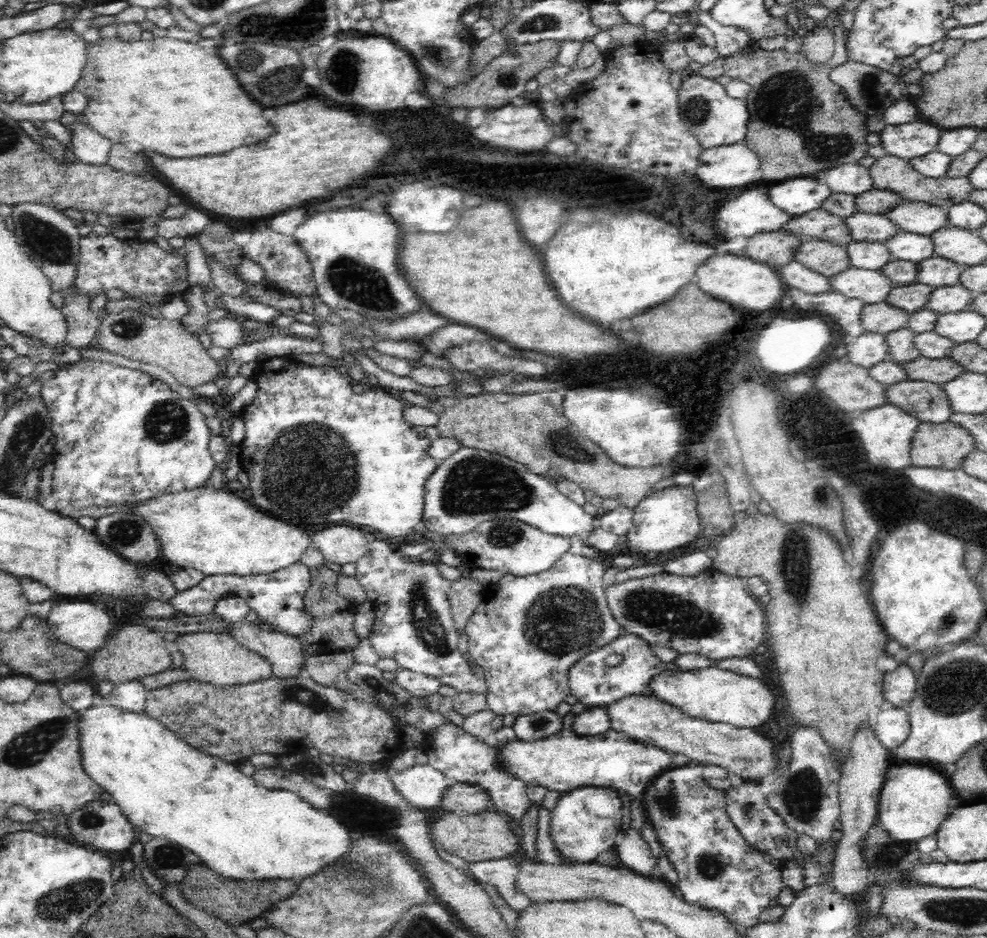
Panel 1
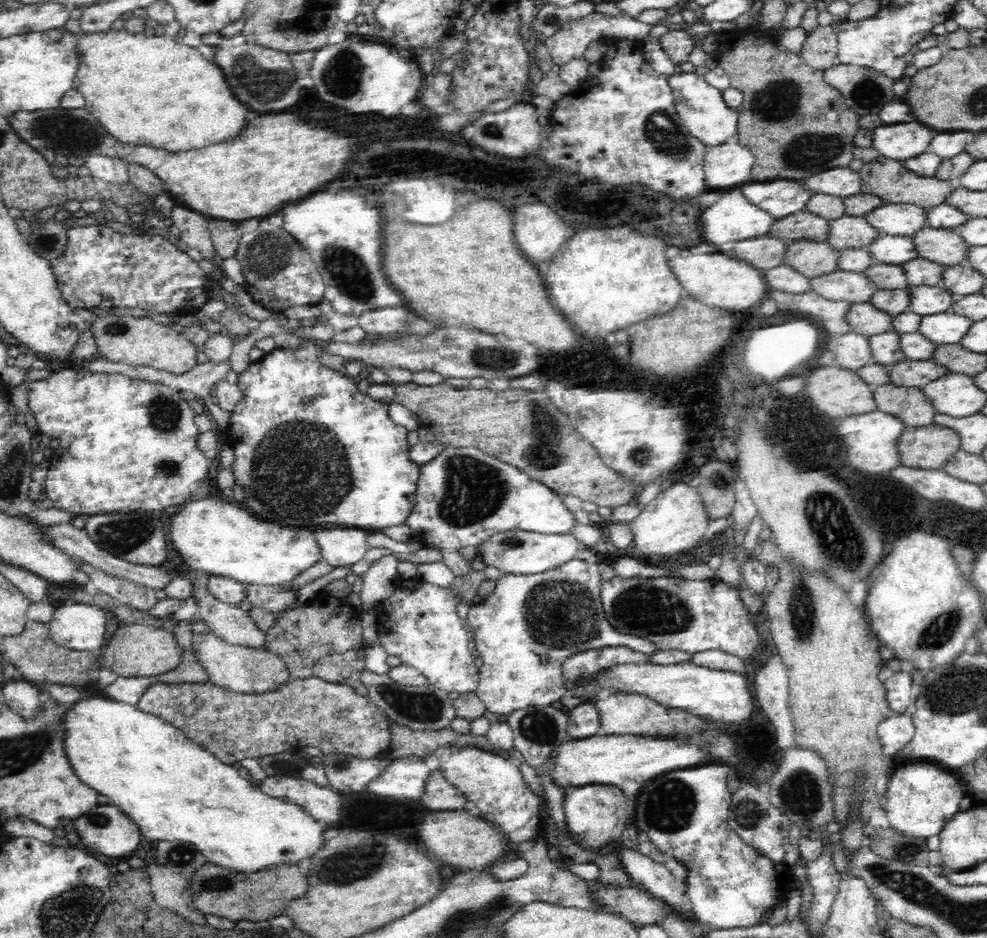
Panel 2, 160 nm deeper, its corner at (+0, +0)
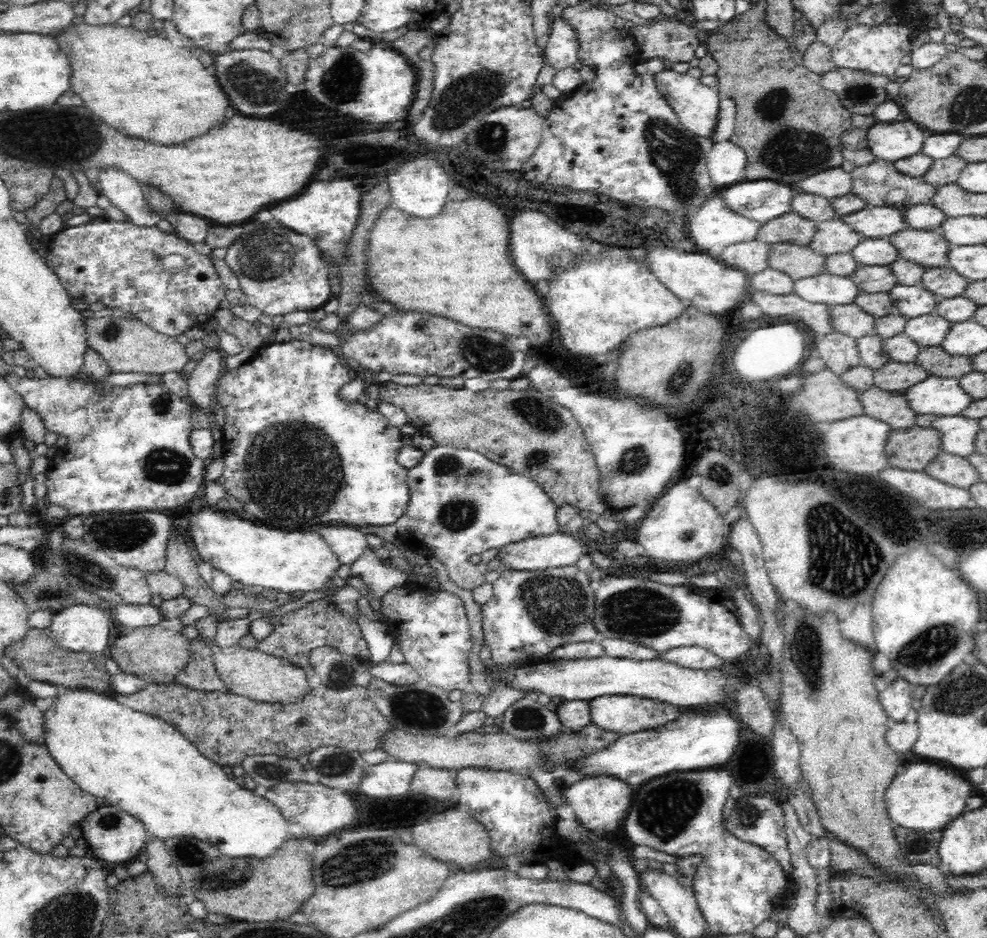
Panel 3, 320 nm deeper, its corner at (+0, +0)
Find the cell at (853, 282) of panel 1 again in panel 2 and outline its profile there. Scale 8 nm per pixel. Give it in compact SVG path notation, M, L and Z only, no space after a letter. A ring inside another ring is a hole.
M838 269L823 276L811 278L811 290L833 301L865 303L879 290L864 273Z

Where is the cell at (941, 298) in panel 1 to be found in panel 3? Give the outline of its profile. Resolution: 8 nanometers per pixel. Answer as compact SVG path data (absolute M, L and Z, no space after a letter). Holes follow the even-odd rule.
M922 283L915 286L896 286L889 290L896 307L904 317L916 318L934 311L942 298L926 289Z

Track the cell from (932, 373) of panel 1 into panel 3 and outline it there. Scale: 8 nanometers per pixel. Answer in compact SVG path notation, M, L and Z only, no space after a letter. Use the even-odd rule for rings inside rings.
M890 361L874 372L874 385L887 391L904 393L930 376L928 370L916 362Z

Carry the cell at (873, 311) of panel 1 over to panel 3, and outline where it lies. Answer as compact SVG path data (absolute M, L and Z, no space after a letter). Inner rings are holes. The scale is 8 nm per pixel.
M856 303L834 305L830 308L830 317L836 331L852 338L859 339L875 334L877 316L864 311Z

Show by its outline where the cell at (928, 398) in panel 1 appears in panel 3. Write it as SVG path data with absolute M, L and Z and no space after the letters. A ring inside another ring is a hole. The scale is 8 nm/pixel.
M874 385L861 392L860 399L864 403L864 414L890 423L893 430L916 426L918 413L910 407L906 392L890 392Z

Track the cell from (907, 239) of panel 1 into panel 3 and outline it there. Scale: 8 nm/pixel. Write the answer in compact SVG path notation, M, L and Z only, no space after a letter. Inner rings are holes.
M866 237L852 253L860 265L870 266L889 266L900 257L898 247L890 241L890 238Z

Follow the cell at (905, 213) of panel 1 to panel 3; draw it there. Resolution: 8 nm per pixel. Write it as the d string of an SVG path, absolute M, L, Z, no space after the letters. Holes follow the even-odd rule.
M869 206L850 216L838 216L854 227L864 238L889 238L909 228L904 208Z

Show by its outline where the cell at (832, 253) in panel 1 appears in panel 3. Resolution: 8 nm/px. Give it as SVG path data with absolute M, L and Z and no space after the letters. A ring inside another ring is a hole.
M794 243L773 244L770 267L788 274L795 282L825 273L828 255L819 253L810 245Z

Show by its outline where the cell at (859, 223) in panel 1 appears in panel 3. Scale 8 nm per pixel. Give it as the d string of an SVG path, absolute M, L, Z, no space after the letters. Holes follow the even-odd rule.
M838 217L817 223L817 232L809 245L819 253L830 256L849 253L864 239L862 233Z

